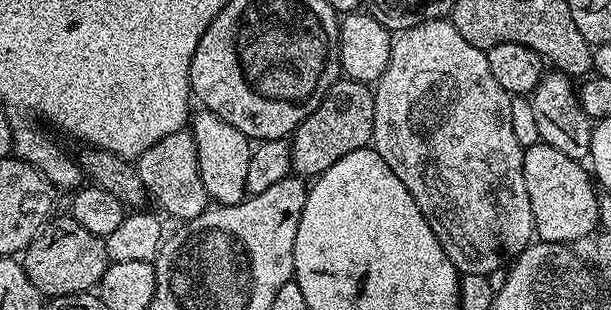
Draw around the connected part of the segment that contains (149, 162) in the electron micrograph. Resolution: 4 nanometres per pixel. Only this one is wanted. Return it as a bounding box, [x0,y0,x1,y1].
[137,130,209,221]

